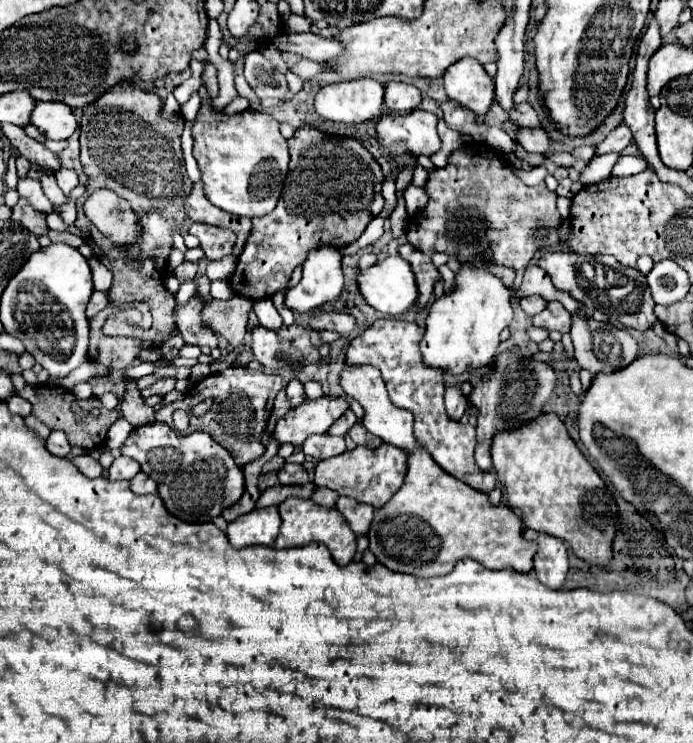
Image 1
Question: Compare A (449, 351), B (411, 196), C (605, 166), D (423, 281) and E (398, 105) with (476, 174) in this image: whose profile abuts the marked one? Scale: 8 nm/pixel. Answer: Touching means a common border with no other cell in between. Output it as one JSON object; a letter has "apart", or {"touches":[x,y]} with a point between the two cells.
{"A":{"touches":[479,258]},"B":{"touches":[425,205]},"C":"apart","D":{"touches":[417,248]},"E":"apart"}

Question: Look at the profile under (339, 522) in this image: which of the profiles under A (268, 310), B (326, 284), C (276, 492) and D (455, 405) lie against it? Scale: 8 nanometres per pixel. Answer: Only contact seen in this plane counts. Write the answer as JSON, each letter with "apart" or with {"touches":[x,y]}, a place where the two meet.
{"A":"apart","B":"apart","C":{"touches":[293,496]},"D":"apart"}

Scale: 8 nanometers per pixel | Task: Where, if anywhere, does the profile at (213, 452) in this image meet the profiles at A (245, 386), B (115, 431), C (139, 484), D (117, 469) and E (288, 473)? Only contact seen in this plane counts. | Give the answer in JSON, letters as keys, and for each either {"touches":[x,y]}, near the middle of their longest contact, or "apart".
{"A":{"touches":[221,446]},"B":{"touches":[126,438]},"C":{"touches":[155,482]},"D":{"touches":[133,460]},"E":"apart"}

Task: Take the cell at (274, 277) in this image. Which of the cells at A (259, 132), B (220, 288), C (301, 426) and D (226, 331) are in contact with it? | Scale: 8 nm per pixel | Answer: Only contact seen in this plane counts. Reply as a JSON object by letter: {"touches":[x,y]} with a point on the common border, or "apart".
{"A":{"touches":[282,186]},"B":{"touches":[231,287]},"C":"apart","D":{"touches":[245,296]}}

